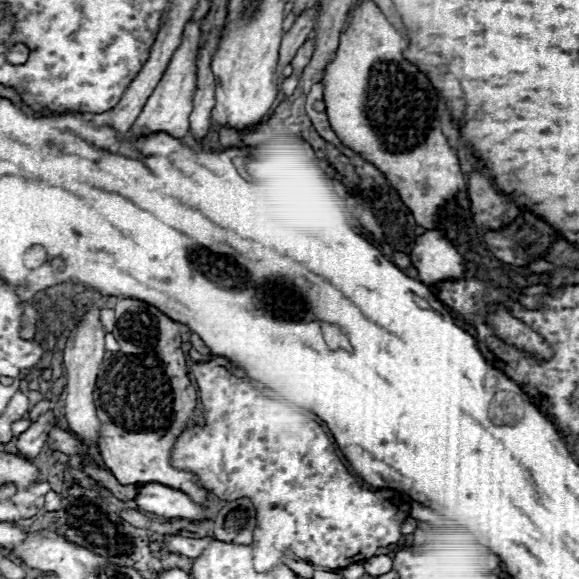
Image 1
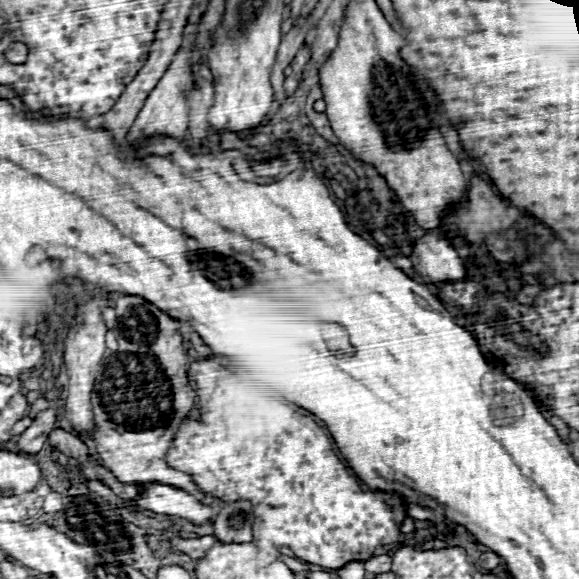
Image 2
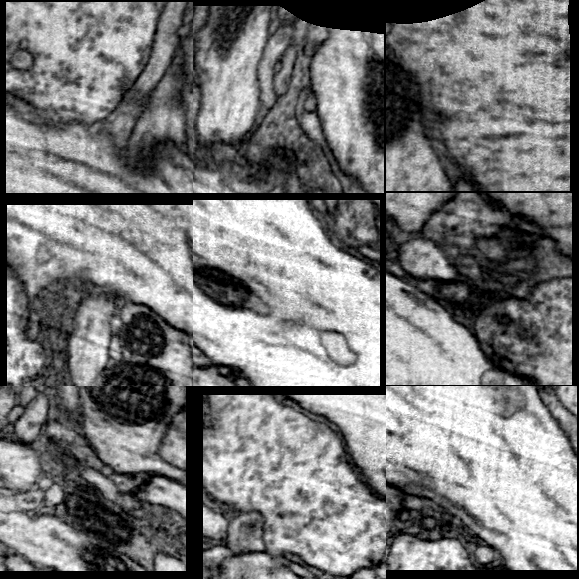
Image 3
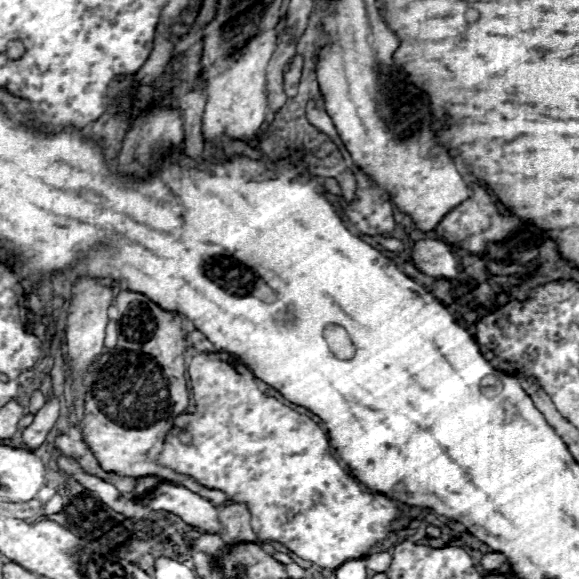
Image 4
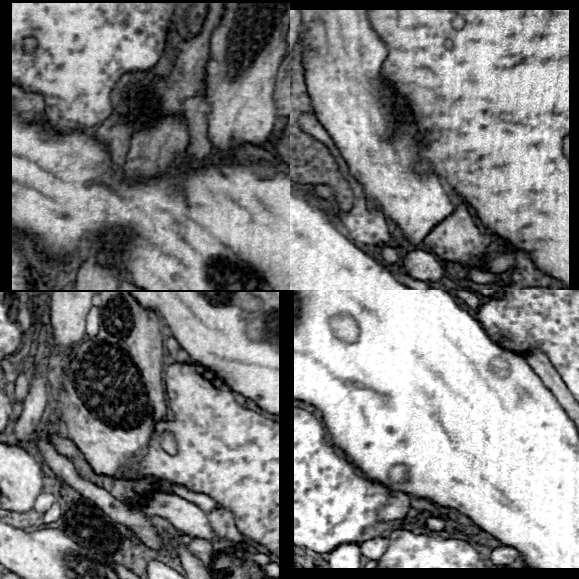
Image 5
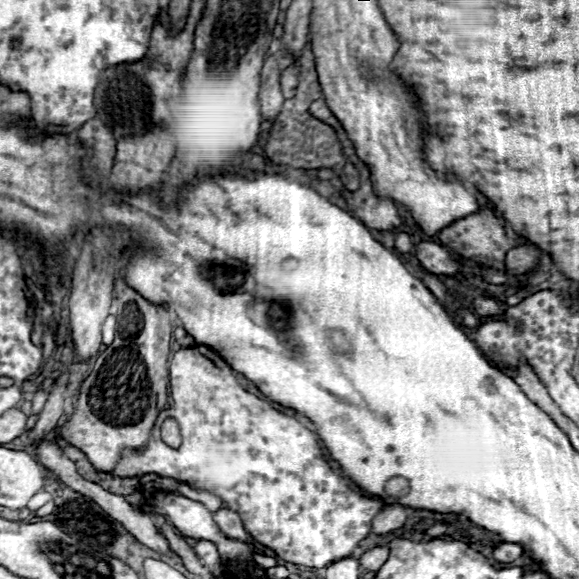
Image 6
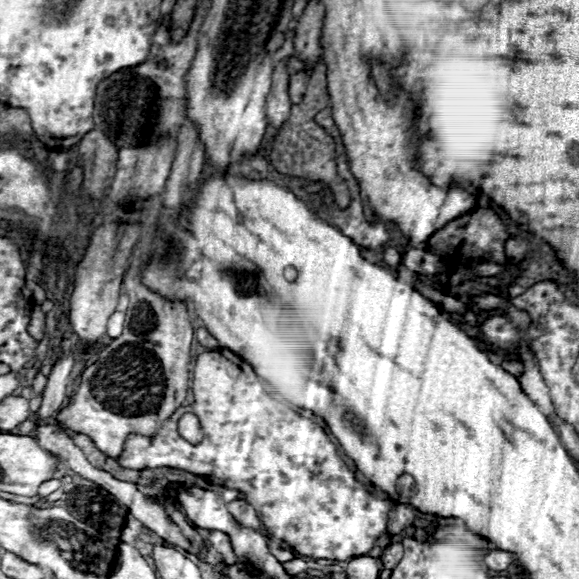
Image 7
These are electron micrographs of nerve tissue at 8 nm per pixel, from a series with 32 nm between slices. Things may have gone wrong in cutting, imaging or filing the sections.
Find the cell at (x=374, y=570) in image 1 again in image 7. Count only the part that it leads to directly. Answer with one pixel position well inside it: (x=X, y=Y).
(x=391, y=556)

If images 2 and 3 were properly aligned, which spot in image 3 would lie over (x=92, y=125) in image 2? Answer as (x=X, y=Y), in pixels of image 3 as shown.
(x=97, y=126)

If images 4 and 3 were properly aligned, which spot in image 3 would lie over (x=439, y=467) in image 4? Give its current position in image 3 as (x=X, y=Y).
(x=440, y=457)

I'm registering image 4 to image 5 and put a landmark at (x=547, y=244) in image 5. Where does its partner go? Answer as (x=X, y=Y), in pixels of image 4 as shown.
(x=573, y=232)

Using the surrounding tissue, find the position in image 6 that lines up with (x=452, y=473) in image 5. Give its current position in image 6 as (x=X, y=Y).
(x=449, y=482)

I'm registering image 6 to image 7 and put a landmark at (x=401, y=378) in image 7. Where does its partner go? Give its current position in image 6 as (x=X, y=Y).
(x=404, y=380)

